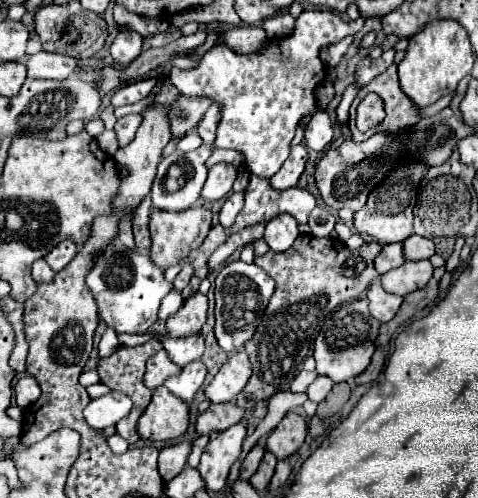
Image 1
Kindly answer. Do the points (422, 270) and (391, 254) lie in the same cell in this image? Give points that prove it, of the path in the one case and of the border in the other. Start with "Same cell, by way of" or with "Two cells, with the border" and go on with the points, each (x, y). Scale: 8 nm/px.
Two cells, with the border (382, 276), (385, 273), (392, 271), (393, 269), (397, 269), (397, 267), (401, 267), (401, 265), (403, 265), (403, 263), (405, 263), (406, 260)

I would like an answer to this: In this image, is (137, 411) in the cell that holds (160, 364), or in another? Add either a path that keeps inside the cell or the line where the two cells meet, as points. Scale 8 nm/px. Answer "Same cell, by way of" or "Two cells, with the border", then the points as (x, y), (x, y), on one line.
Two cells, with the border (152, 390), (150, 390), (144, 384), (146, 362), (153, 355), (156, 355), (159, 351), (164, 350)

